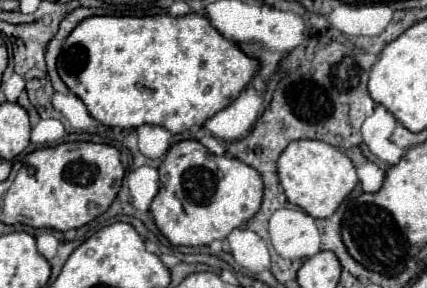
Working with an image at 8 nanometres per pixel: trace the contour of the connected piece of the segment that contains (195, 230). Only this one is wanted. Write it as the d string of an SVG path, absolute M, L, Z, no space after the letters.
M179 141L169 149L159 165L161 191L155 195L149 211L157 229L175 247L199 247L209 245L215 239L225 239L235 227L249 221L261 207L261 175L239 159L227 157L225 169L219 167L215 159L221 157L209 153L199 141Z

